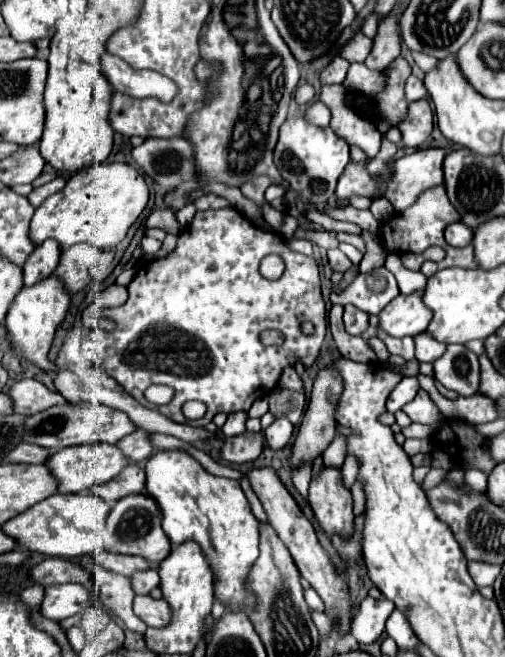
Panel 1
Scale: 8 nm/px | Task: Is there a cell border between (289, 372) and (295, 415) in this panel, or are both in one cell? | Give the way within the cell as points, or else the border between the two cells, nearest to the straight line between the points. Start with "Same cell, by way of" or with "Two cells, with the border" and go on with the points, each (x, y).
Two cells, with the border (278, 386), (283, 386), (283, 388), (288, 388), (289, 390), (303, 391)

